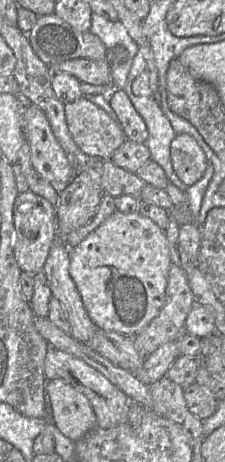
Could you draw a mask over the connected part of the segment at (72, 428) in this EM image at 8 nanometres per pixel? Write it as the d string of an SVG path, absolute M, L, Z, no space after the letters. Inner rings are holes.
M63 379L46 380L45 392L51 402L51 421L76 442L97 427L97 418L88 398Z

